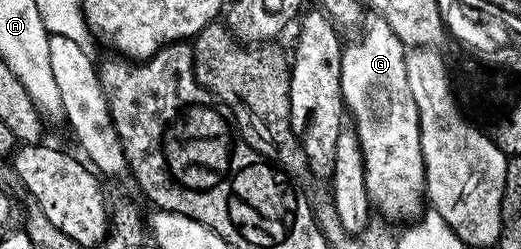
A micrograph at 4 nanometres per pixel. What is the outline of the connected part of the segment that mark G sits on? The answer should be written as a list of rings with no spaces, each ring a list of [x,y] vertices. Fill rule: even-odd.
[[[377,16],[365,19],[361,34],[362,38],[355,37],[353,39],[355,42],[351,46],[349,43],[342,52],[342,67],[340,68],[342,101],[349,117],[350,114],[354,117],[352,129],[358,135],[358,143],[362,149],[366,194],[370,197],[371,207],[377,213],[379,210],[383,214],[379,215],[391,223],[399,224],[398,222],[406,221],[409,223],[417,219],[424,210],[426,165],[422,155],[422,132],[416,100],[412,98],[412,88],[408,86],[408,68],[406,67],[408,47],[395,36],[389,24]]]

